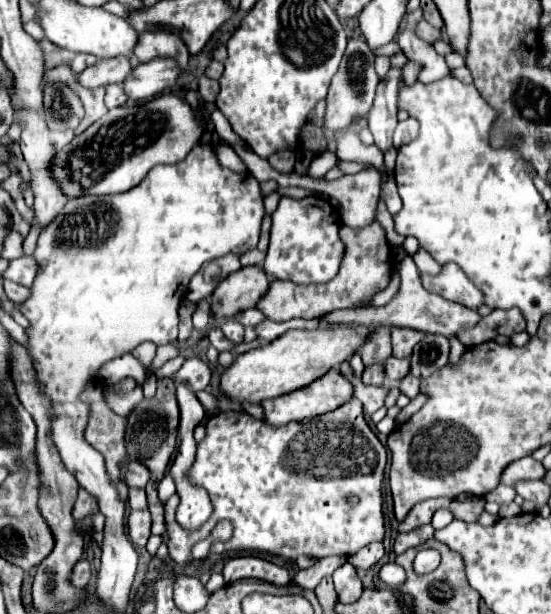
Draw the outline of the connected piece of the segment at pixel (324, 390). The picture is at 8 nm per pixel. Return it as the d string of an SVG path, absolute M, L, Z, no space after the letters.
M331 368L325 376L321 376L319 380L315 380L313 384L305 386L305 388L299 388L295 392L289 392L289 394L283 394L279 398L271 398L271 400L263 400L261 406L265 410L265 420L271 424L271 426L283 426L291 420L303 420L303 418L315 418L319 414L325 414L325 412L331 412L335 408L339 408L341 404L349 402L353 398L353 384L337 370L337 368Z

